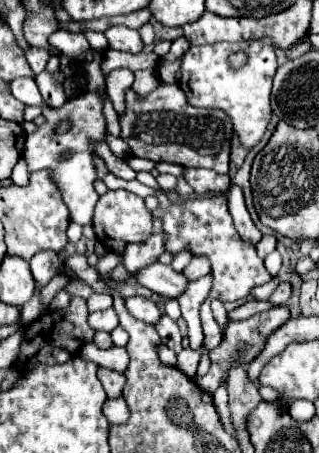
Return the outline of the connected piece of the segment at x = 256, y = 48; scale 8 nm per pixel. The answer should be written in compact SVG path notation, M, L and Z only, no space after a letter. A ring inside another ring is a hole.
M242 41L242 43L214 43L214 45L202 45L202 47L190 47L184 55L182 63L182 79L180 89L186 93L188 103L194 107L204 109L222 109L238 135L240 147L254 149L260 139L266 133L266 127L272 119L272 107L270 107L270 91L272 91L272 79L276 73L276 53L274 45L264 41ZM244 51L248 53L248 63L240 69L228 67L226 59L230 53Z

